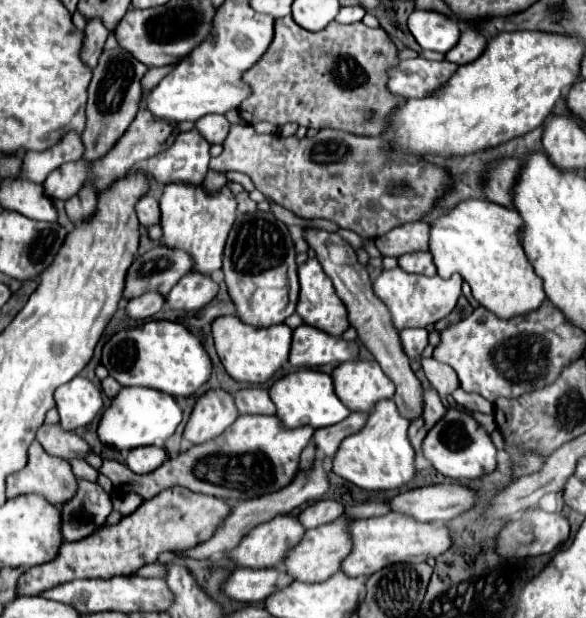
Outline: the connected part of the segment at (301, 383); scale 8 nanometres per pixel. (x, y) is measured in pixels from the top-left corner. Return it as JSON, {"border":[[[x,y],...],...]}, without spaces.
{"border":[[[299,369],[295,373],[283,375],[279,381],[275,381],[269,389],[269,397],[273,399],[277,407],[277,417],[283,427],[295,429],[309,425],[313,429],[329,427],[339,421],[343,421],[351,411],[339,401],[339,397],[333,391],[333,379],[327,373],[313,371],[313,369]]]}

